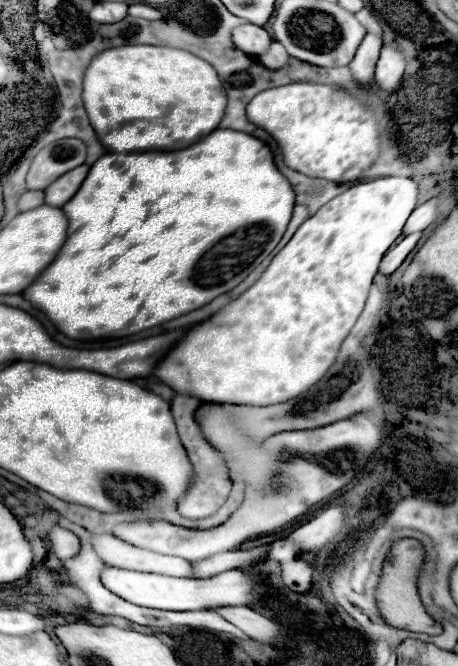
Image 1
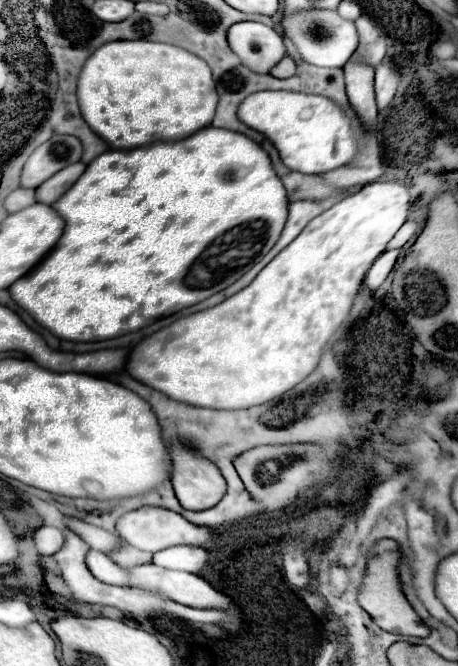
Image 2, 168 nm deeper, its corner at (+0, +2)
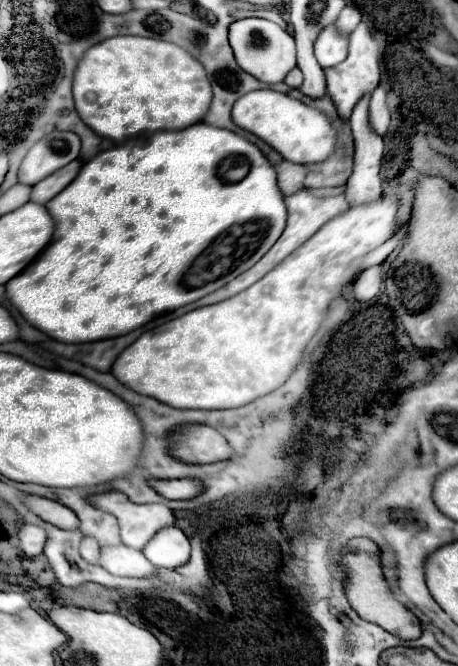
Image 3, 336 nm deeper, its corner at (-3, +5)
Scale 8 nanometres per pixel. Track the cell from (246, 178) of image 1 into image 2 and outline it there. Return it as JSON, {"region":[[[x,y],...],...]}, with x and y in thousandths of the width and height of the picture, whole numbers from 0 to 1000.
{"region":[[[467,189],[441,192],[393,213],[341,213],[293,225],[231,225],[192,246],[179,267],[114,312],[144,333],[140,351],[70,411],[22,429],[22,441],[83,486],[118,505],[157,514],[214,514],[297,498],[349,474],[384,471],[489,435],[502,423],[476,423],[454,435],[415,435],[402,426],[424,387],[476,351],[555,330],[585,333],[594,357],[607,357],[629,327],[624,282],[598,258],[581,225],[524,198]]]}

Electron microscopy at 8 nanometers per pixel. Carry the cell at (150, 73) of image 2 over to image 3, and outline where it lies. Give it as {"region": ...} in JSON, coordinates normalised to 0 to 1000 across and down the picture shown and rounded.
{"region":[[[260,53],[203,68],[177,86],[159,116],[159,149],[177,182],[216,206],[234,206],[251,215],[273,215],[277,209],[290,209],[321,197],[404,194],[413,188],[426,188],[456,164],[461,146],[465,140],[456,131],[456,119],[430,89],[421,89],[391,68],[325,56]]]}

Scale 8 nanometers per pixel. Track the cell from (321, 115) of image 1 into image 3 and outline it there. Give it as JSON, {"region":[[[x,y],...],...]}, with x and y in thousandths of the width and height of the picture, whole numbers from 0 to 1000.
{"region":[[[596,134],[548,137],[522,146],[509,158],[504,179],[517,191],[552,200],[557,206],[592,218],[600,227],[609,227],[622,239],[640,245],[657,248],[697,245],[710,242],[731,224],[731,197],[714,173]]]}

